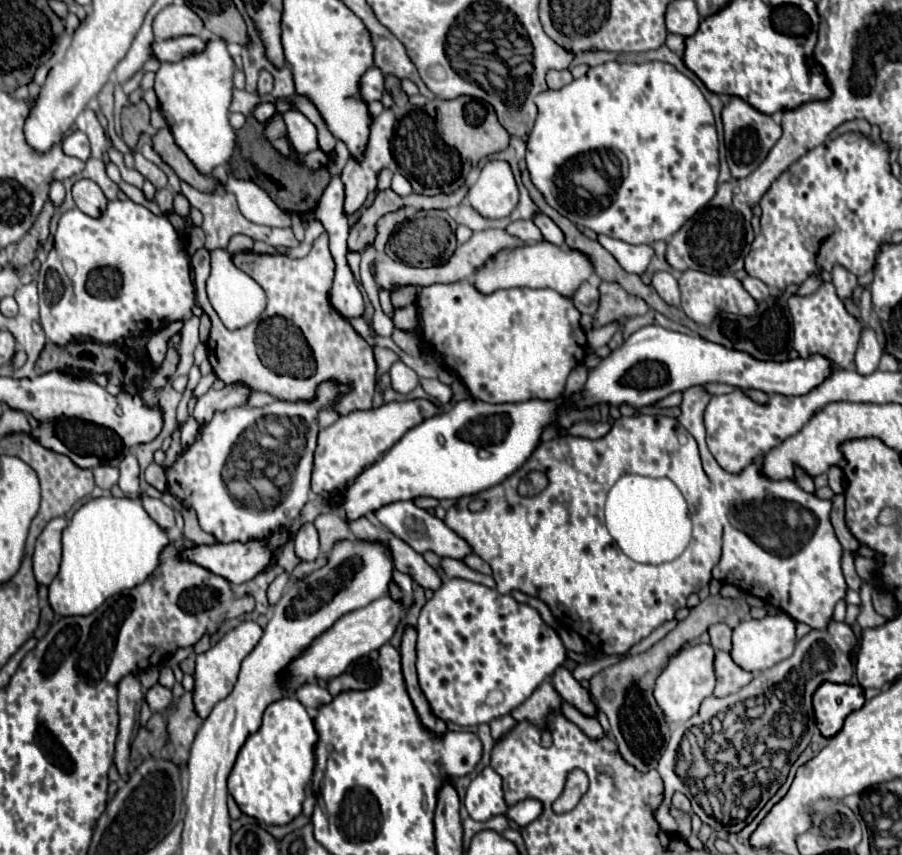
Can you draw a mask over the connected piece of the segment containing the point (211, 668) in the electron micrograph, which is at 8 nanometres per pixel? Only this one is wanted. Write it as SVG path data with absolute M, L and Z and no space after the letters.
M246 620L246 622L240 622L236 628L232 628L230 632L226 632L212 648L208 648L202 654L196 654L192 700L194 700L194 710L198 712L202 720L206 720L206 716L216 706L216 702L220 702L232 692L240 672L240 662L250 654L250 650L258 644L260 638L262 638L262 628L256 622Z

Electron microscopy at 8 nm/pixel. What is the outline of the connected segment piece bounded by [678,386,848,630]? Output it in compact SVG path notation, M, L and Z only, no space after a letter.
M692 386L682 392L684 400L680 404L680 416L678 422L694 436L698 442L702 466L708 478L712 478L712 484L718 484L720 502L722 508L718 508L718 518L724 526L724 540L722 540L722 558L714 566L712 576L720 580L722 584L732 584L736 588L746 590L748 594L764 600L766 604L782 610L796 622L804 622L810 628L824 630L830 622L830 616L834 612L834 606L838 600L846 596L846 582L842 576L842 546L834 534L832 522L830 522L830 500L820 500L814 494L804 492L796 482L792 480L778 480L772 482L760 472L760 462L750 464L740 474L730 474L718 466L714 456L710 454L706 446L706 430L704 430L704 408L708 400L712 398L702 386Z

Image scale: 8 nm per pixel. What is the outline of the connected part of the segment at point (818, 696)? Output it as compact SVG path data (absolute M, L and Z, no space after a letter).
M824 682L814 694L814 712L822 736L836 736L850 712L862 708L866 702L864 690L850 684Z

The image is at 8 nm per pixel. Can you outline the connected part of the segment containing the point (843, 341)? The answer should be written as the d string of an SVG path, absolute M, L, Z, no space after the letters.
M824 282L810 296L792 294L788 298L788 312L792 318L792 330L794 330L792 346L800 354L800 358L820 354L830 360L832 370L850 370L864 324L856 320L852 314L848 314L844 306L838 306L838 304L840 304L838 294L832 282Z

